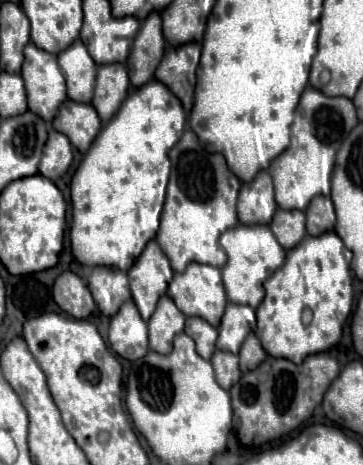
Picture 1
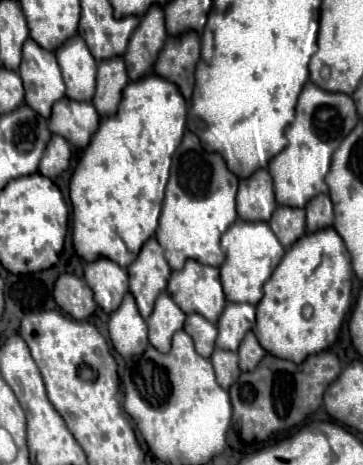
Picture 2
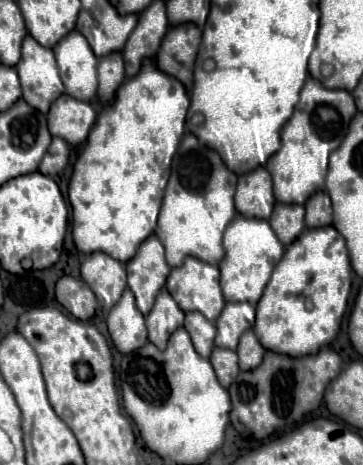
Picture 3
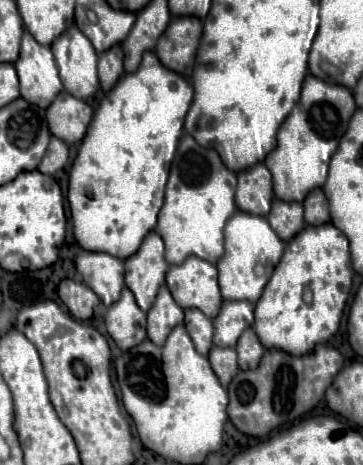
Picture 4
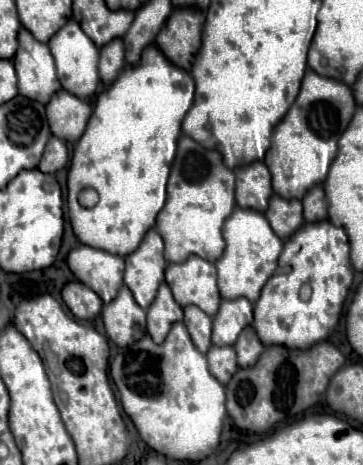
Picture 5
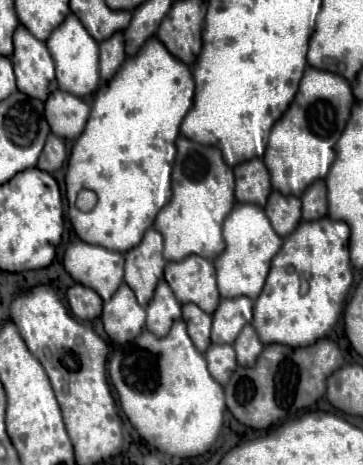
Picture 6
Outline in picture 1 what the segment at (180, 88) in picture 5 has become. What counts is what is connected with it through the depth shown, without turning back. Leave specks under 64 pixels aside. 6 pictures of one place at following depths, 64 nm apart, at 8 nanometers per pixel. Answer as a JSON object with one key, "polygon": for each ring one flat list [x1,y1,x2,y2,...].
{"polygon":[[152,80,152,84,144,84,144,88,132,88,120,106,120,112,116,112,116,116,112,116,112,120,100,130,100,136,96,136,92,148,72,176,70,246,74,258,82,266,104,266,128,272,146,244,156,238,170,174,168,152,182,136,184,122,186,116,180,100,176,100,164,84]]}

